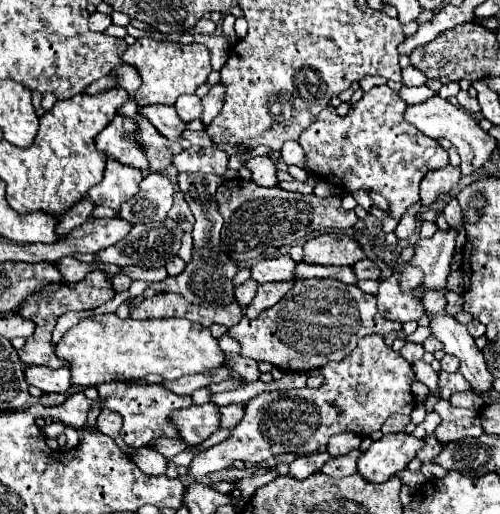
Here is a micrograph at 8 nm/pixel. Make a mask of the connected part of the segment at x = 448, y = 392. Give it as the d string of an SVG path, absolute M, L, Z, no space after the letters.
M440 372L440 380L438 380L438 394L440 398L448 400L454 392L466 392L470 390L468 388L468 382L464 380L464 376L460 372L454 372L454 374L448 374L448 372Z

